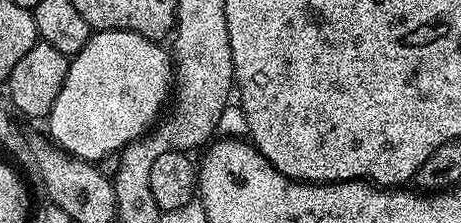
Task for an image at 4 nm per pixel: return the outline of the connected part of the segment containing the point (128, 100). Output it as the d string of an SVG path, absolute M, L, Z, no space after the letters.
M128 30L92 33L85 48L70 59L65 84L45 119L46 133L52 139L111 138L116 148L128 146L156 125L172 90L173 58L168 47Z

